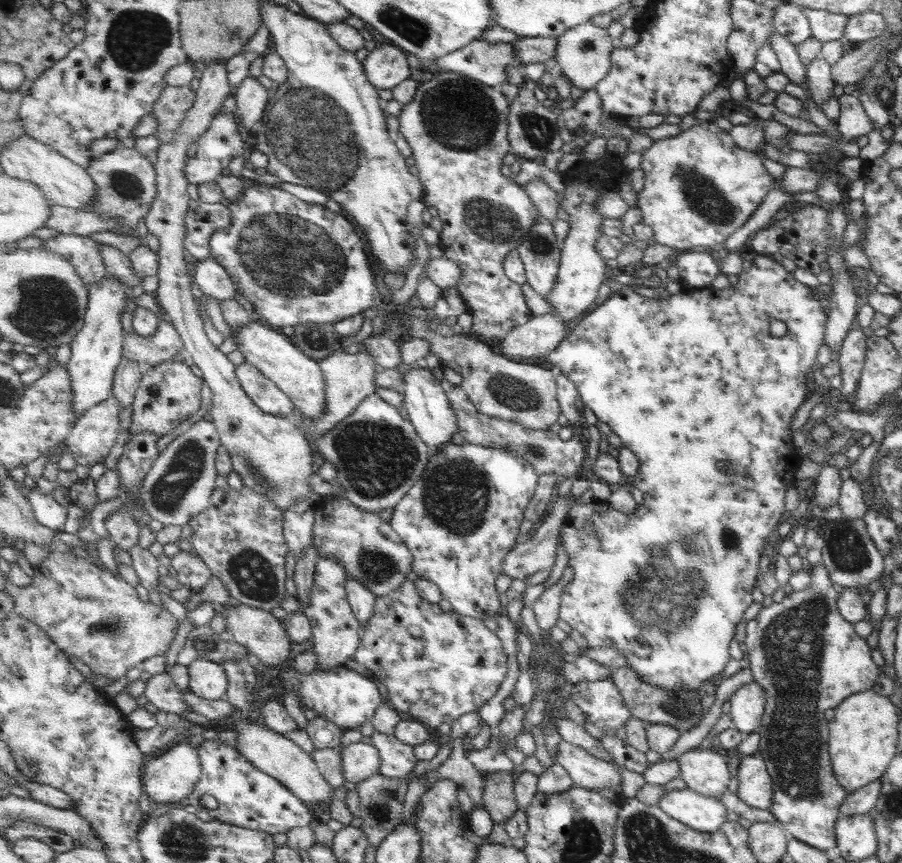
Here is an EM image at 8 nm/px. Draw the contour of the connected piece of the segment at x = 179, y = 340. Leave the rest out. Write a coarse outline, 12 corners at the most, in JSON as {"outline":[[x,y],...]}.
{"outline":[[169,319],[152,338],[127,334],[125,356],[158,366],[185,355]]}

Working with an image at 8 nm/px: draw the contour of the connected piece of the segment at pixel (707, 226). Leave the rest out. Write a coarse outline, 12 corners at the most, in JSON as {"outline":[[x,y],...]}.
{"outline":[[713,121],[644,152],[643,222],[699,250],[774,179]]}

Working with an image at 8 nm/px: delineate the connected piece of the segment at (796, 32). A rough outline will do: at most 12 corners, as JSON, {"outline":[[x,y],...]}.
{"outline":[[775,6],[773,30],[795,46],[811,37],[803,9]]}

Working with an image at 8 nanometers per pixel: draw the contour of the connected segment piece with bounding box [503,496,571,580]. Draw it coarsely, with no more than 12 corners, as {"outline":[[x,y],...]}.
{"outline":[[562,496],[533,537],[516,544],[504,575],[526,580],[552,571],[571,506]]}

